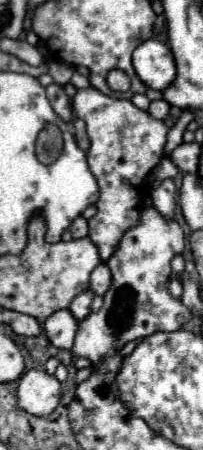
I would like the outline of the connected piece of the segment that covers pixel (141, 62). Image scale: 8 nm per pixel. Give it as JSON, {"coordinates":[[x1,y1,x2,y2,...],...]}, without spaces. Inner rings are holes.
{"coordinates":[[158,39,140,43,132,55,134,69,150,89,166,89,176,77,176,61,170,47]]}

